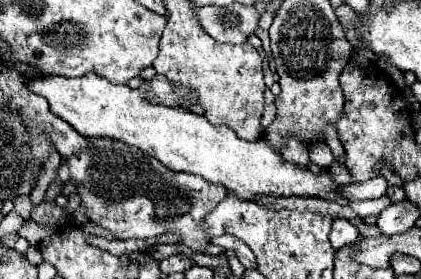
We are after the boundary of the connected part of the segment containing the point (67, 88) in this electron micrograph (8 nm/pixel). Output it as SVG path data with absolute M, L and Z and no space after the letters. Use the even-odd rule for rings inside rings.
M87 72L79 78L37 76L27 80L27 88L47 98L51 112L67 120L85 138L113 138L125 142L127 146L135 146L145 154L157 158L171 170L197 174L209 182L221 182L229 192L235 192L243 200L257 200L261 196L327 198L339 202L341 206L349 206L361 218L379 214L391 204L387 196L381 196L379 200L349 202L335 192L337 184L331 180L329 172L315 176L307 168L299 168L281 160L281 156L271 150L267 140L241 140L227 126L213 126L211 122L207 122L205 116L187 112L179 106L171 108L163 104L149 104L147 100L141 100L141 90L115 86L93 72Z

